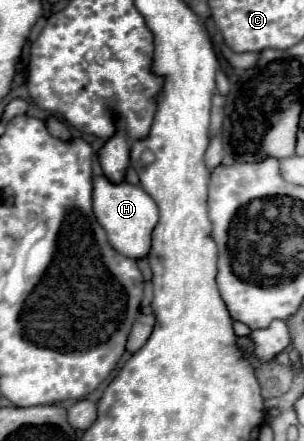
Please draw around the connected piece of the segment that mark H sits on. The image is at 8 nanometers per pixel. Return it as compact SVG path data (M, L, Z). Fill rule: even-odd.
M105 176L93 178L93 212L97 222L105 228L109 244L123 256L143 260L151 252L151 232L157 226L159 210L153 198L133 184L109 184Z

